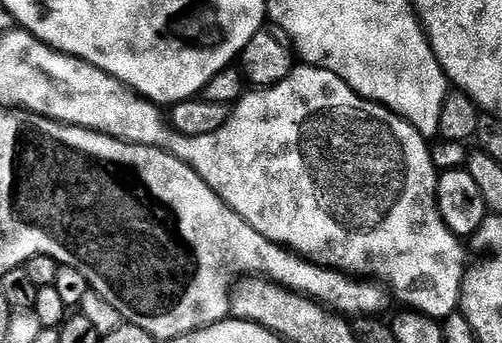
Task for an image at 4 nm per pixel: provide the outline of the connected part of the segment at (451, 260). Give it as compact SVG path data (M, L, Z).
M27 36L25 40L27 47L34 52L30 57L31 63L38 65L43 61L42 85L46 88L42 93L43 99L46 101L62 100L65 104L65 111L74 113L68 117L69 124L95 129L97 133L106 133L109 137L124 139L133 145L147 145L168 151L176 159L193 167L200 175L200 179L204 179L204 183L208 183L208 187L212 187L212 191L219 199L228 207L232 207L232 211L236 211L236 215L240 215L240 219L244 219L244 223L248 223L257 233L264 235L264 239L284 246L285 249L297 253L306 261L311 261L313 265L321 265L323 269L337 269L340 273L353 275L358 279L373 279L385 286L397 300L399 297L400 300L407 301L410 304L407 306L411 310L426 313L435 319L451 317L459 308L462 299L462 281L466 278L468 270L465 242L463 238L457 237L449 229L448 224L444 223L444 219L440 215L438 206L440 171L434 166L434 160L430 154L431 146L428 144L427 138L422 137L416 131L416 127L409 125L403 117L398 117L385 105L378 105L374 101L364 99L356 91L352 91L352 87L348 87L348 83L344 83L344 79L340 79L340 75L332 75L332 71L324 71L315 65L299 64L280 83L254 87L243 93L241 99L234 102L228 123L224 123L224 127L220 127L220 131L212 131L212 135L189 137L180 135L170 126L167 114L161 113L158 110L161 108L155 102L149 101L141 93L135 93L129 85L117 81L110 73L87 65L85 61L80 60L79 57L71 57L69 53L59 53L57 49L47 48L46 54L41 57L38 52L43 52L42 42L32 36Z

